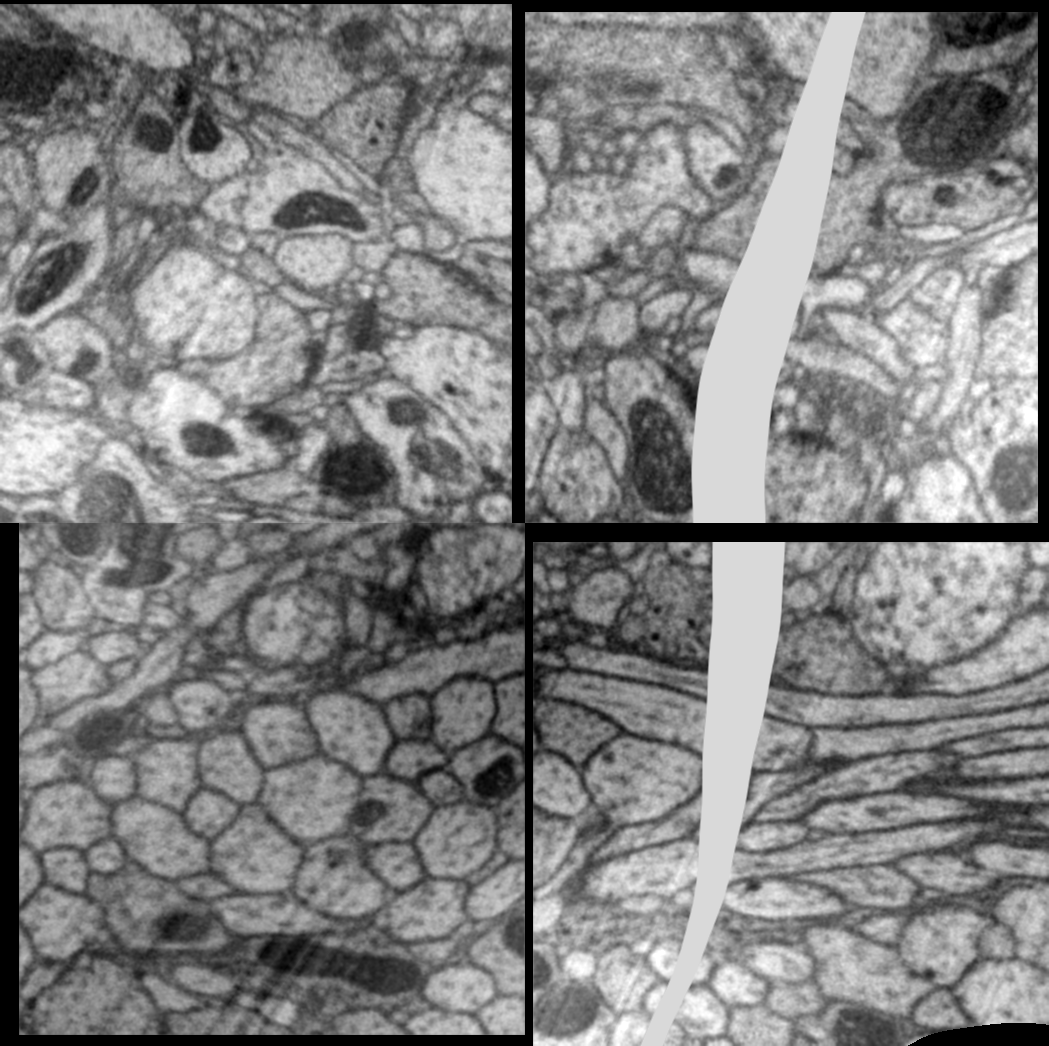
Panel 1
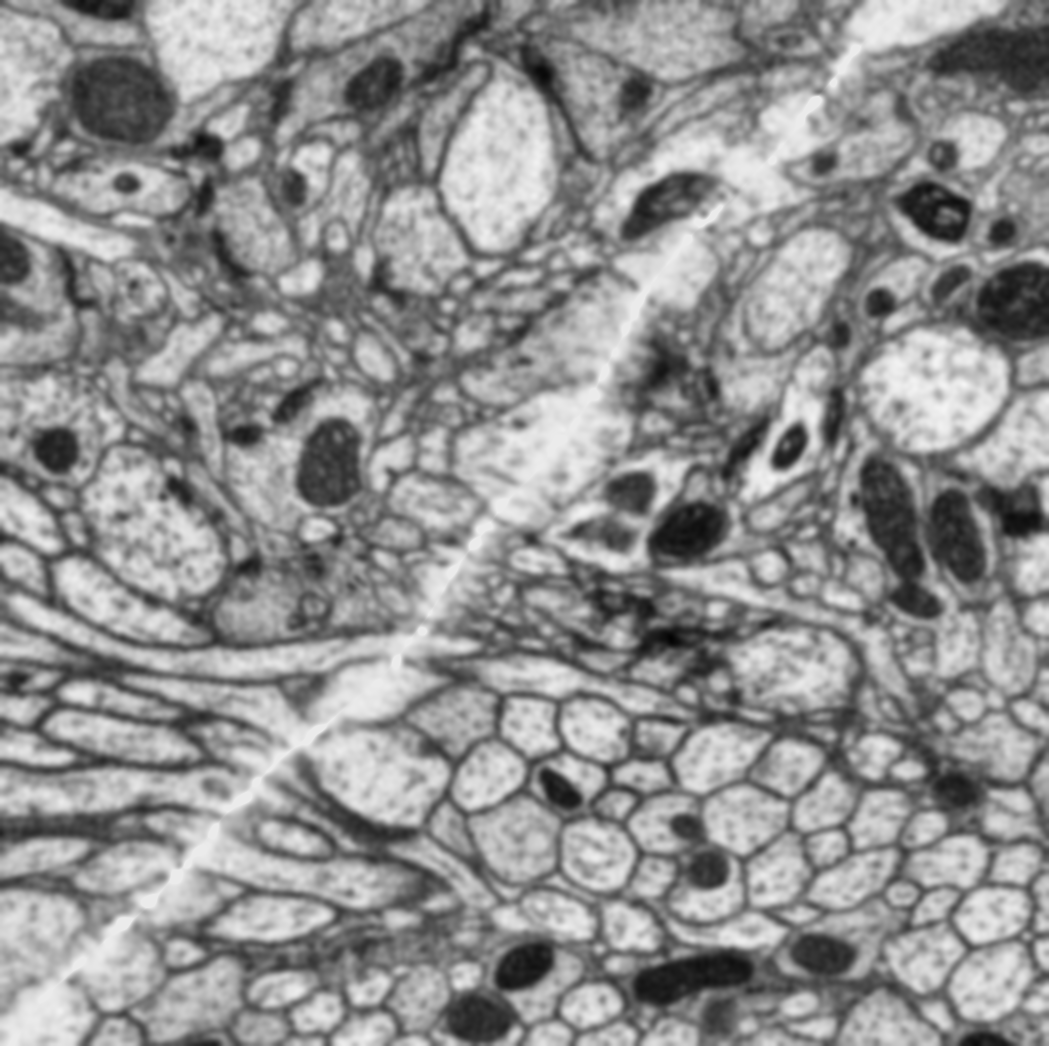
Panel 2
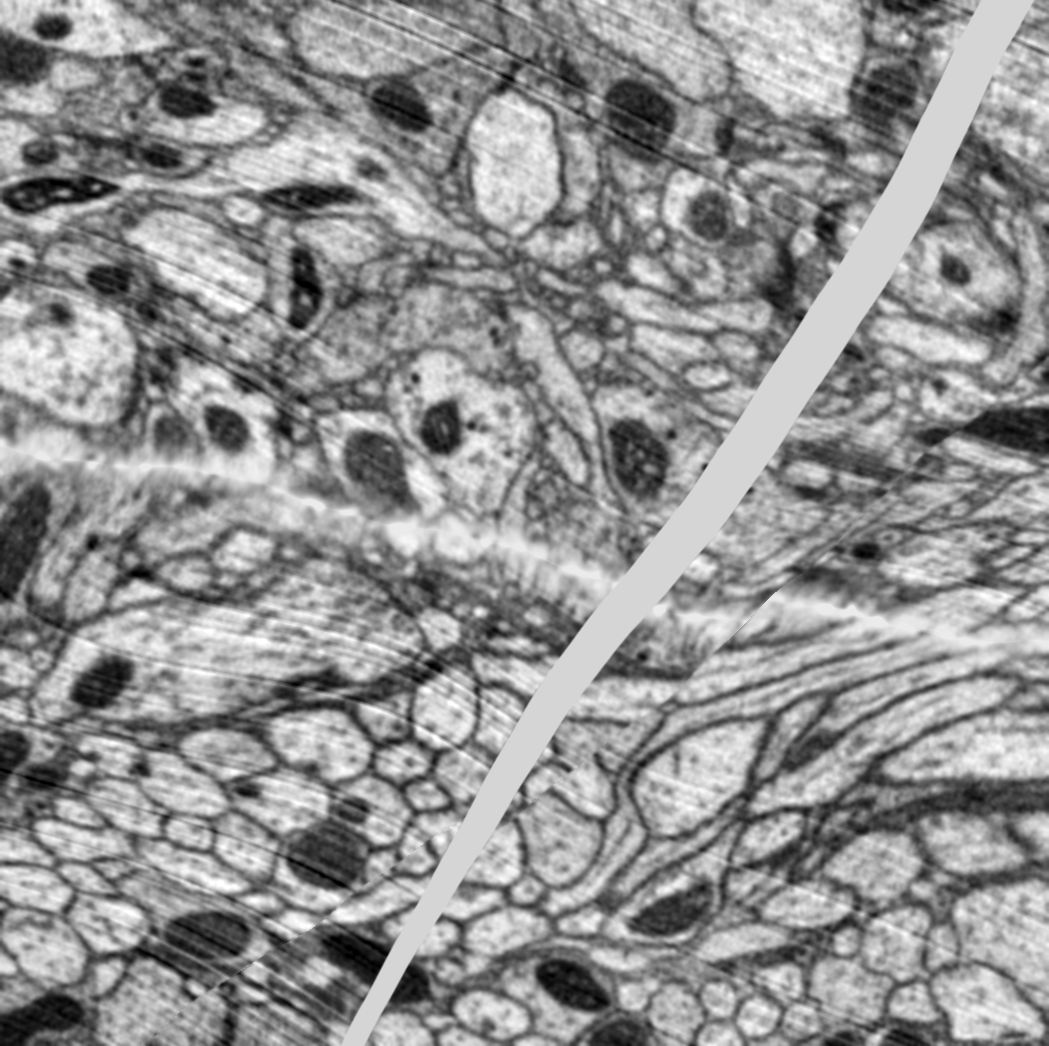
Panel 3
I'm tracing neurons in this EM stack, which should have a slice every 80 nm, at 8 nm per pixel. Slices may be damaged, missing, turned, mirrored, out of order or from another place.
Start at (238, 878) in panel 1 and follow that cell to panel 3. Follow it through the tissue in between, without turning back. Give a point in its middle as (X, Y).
(247, 848)

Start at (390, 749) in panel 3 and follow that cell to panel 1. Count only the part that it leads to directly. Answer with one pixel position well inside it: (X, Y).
(412, 760)

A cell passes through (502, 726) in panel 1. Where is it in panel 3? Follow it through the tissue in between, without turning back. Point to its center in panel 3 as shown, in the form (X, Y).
(502, 718)

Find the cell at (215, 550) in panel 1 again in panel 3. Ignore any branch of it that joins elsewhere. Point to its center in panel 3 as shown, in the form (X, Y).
(87, 591)

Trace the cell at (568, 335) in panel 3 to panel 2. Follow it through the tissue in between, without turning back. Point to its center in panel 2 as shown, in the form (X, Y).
(369, 356)

